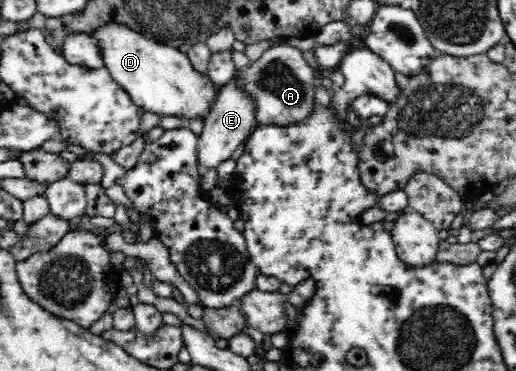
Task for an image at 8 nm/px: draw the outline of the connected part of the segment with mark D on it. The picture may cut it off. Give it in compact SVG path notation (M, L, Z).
M102 23L90 32L91 38L97 41L97 46L102 56L103 67L108 70L112 80L118 83L129 95L136 105L144 111L152 111L164 115L182 117L186 122L193 115L202 115L203 119L208 113L213 101L218 95L218 87L212 84L210 77L200 75L190 63L188 56L180 52L179 48L154 41L133 31L124 23Z

